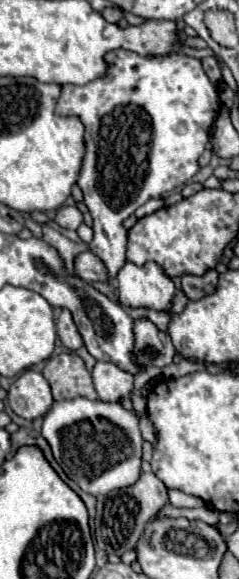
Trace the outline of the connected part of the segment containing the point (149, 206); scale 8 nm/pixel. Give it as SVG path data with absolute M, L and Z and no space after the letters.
M150 199L145 205L142 205L135 211L135 216L140 219L146 215L152 214L155 211L165 207L165 202L163 199Z

